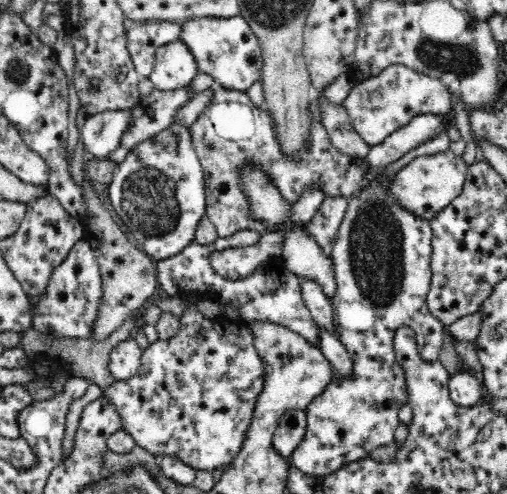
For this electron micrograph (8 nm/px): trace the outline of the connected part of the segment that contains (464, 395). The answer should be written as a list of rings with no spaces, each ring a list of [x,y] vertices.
[[[467,370],[451,375],[448,388],[453,403],[460,407],[474,407],[484,394],[482,380]]]

